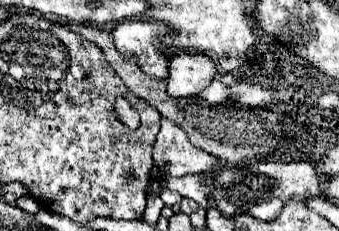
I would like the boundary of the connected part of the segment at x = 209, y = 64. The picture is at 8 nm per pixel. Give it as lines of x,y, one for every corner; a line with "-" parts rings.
183,52
169,62
167,92
175,98
201,94
217,76
213,58
201,52

